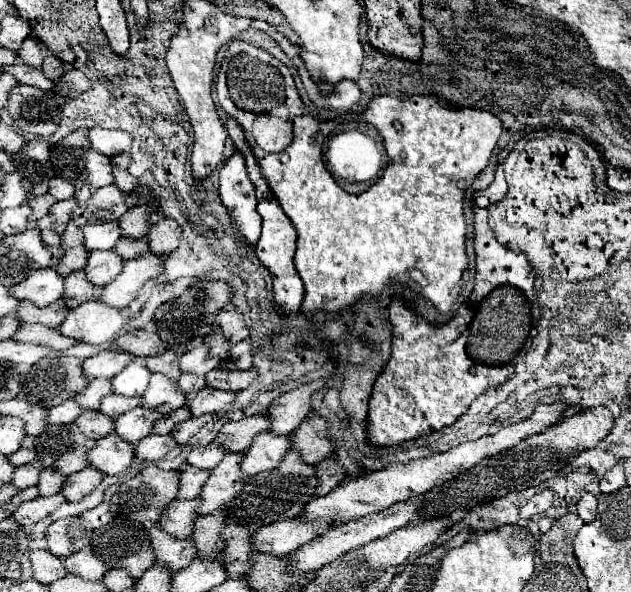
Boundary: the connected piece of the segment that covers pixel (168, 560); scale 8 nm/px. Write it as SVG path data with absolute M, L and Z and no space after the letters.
M155 526L153 530L147 530L147 534L151 534L151 546L155 546L157 564L161 566L169 566L171 570L179 572L187 568L193 558L197 558L195 546L189 538L183 538L183 540L175 538L159 526Z

